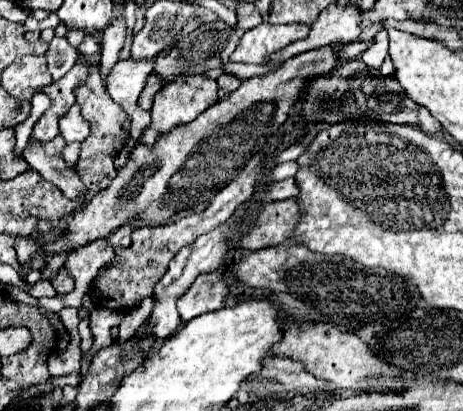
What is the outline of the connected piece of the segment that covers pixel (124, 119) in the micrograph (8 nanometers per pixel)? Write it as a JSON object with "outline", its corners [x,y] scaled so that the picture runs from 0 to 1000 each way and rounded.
{"outline":[[[186,156],[186,165],[194,165],[194,195],[186,195],[186,204],[168,204],[168,214],[160,214],[164,229],[164,248],[173,253],[173,273],[181,282],[181,292],[194,297],[194,331],[177,345],[177,370],[173,370],[173,389],[164,399],[177,443],[186,448],[186,457],[207,472],[233,457],[233,448],[246,438],[251,428],[251,409],[246,409],[246,384],[251,375],[268,360],[272,350],[272,331],[281,326],[281,282],[255,258],[246,253],[246,243],[238,243],[238,229],[229,224],[216,180],[212,180],[212,161],[207,156]]]}

